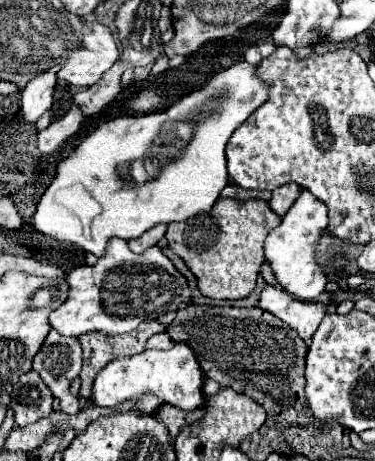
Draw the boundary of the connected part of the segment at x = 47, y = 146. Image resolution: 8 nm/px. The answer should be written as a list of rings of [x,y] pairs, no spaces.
[[[73,104],[71,110],[63,118],[59,118],[57,122],[51,122],[43,132],[37,134],[37,146],[39,146],[39,150],[43,154],[55,152],[69,136],[73,136],[79,130],[83,120],[85,120],[85,114],[83,114],[81,106]]]

